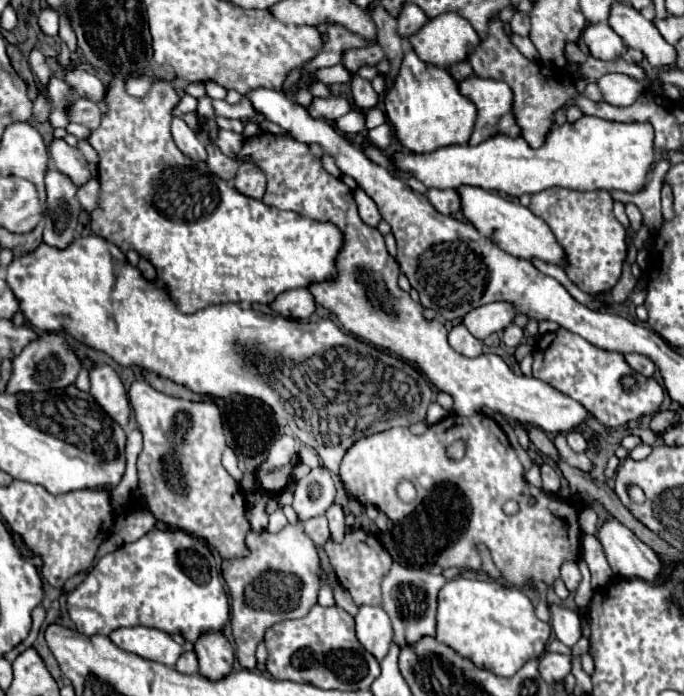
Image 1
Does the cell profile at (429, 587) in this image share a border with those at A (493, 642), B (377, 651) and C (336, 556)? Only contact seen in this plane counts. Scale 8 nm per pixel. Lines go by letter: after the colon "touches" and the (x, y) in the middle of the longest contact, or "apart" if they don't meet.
A: touches (437, 608)
B: touches (390, 621)
C: touches (382, 581)

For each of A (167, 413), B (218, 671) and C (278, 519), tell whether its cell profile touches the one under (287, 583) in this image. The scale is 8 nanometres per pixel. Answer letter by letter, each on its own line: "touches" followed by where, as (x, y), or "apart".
A: touches (246, 548)
B: touches (234, 649)
C: touches (276, 531)

